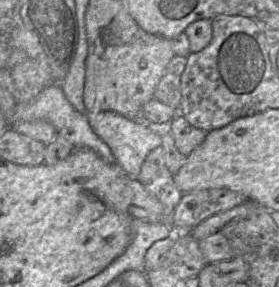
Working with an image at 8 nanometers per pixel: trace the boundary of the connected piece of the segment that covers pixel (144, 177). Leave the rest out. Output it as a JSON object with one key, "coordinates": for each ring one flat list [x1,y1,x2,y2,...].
{"coordinates":[[162,145,148,153,137,180,168,209,174,210,182,197,164,163]]}

